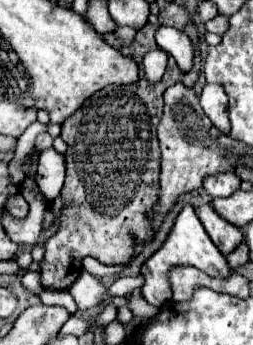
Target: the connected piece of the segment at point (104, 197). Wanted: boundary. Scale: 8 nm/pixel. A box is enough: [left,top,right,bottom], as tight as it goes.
[40,58,200,290]

